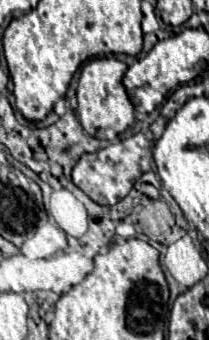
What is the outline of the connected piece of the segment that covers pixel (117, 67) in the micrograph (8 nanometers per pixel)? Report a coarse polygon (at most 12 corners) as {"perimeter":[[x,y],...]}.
{"perimeter":[[93,58],[81,68],[83,130],[115,140],[135,122],[125,62]]}

